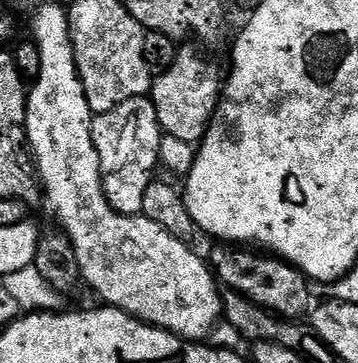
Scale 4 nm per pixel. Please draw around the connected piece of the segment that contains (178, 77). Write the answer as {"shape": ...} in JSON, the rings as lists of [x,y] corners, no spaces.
{"shape":[[[183,46],[176,51],[173,66],[154,77],[149,99],[155,104],[160,129],[166,135],[195,146],[207,133],[215,109],[219,107],[221,76],[219,80],[218,70],[201,53],[194,52],[191,46]]]}

